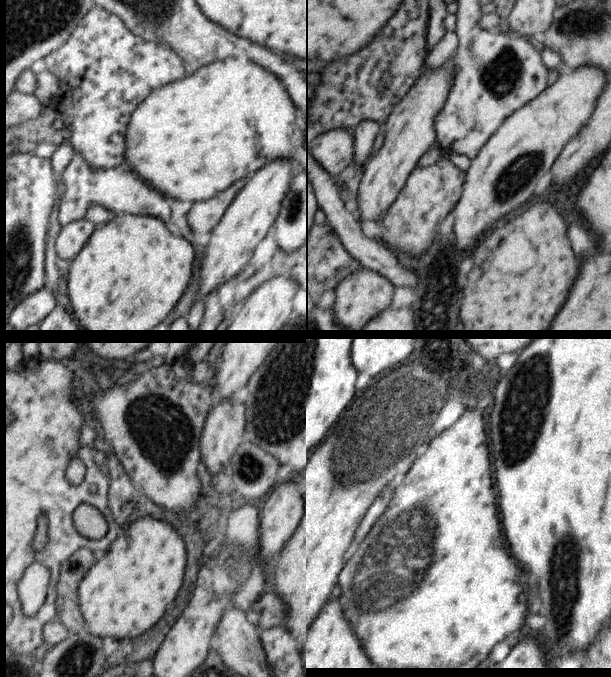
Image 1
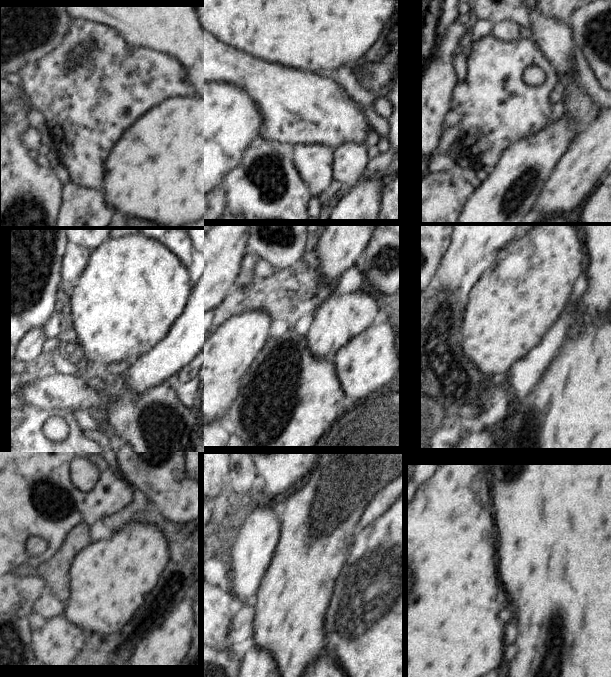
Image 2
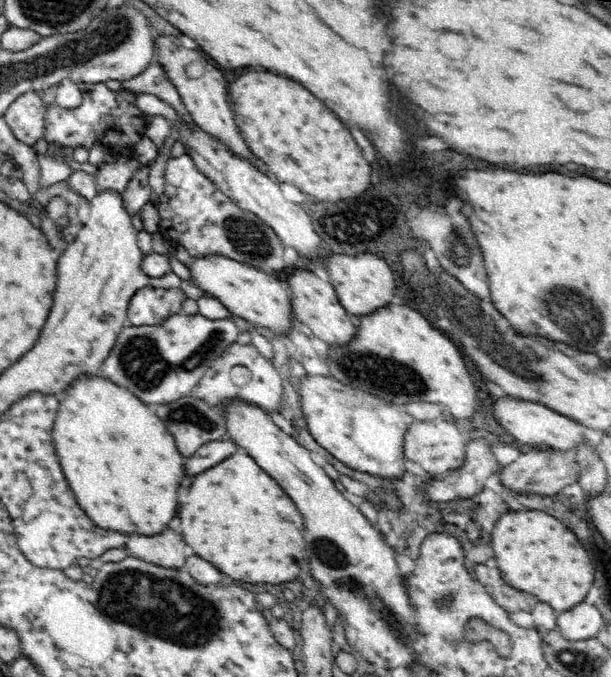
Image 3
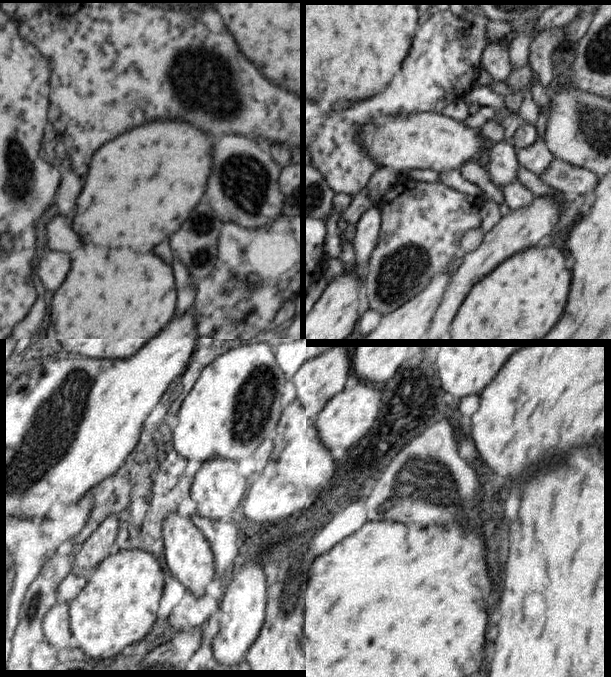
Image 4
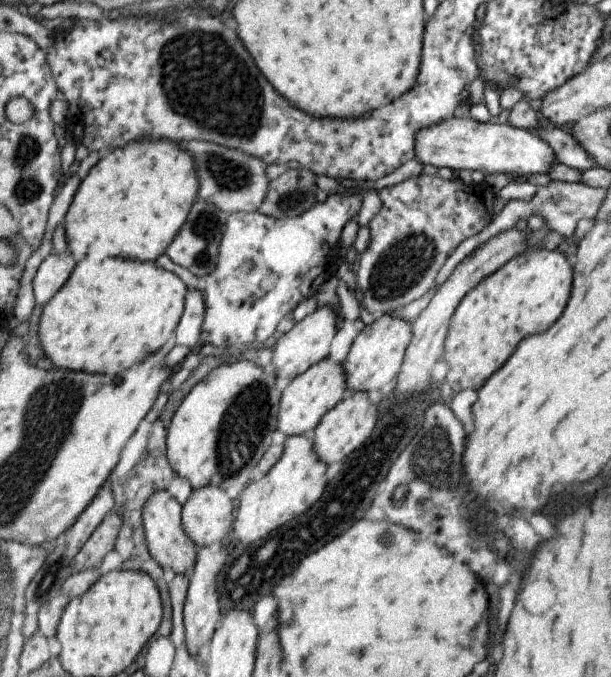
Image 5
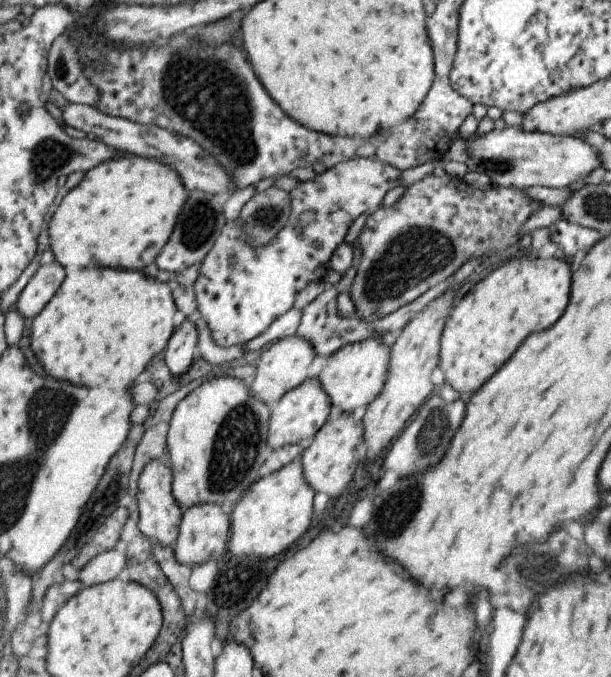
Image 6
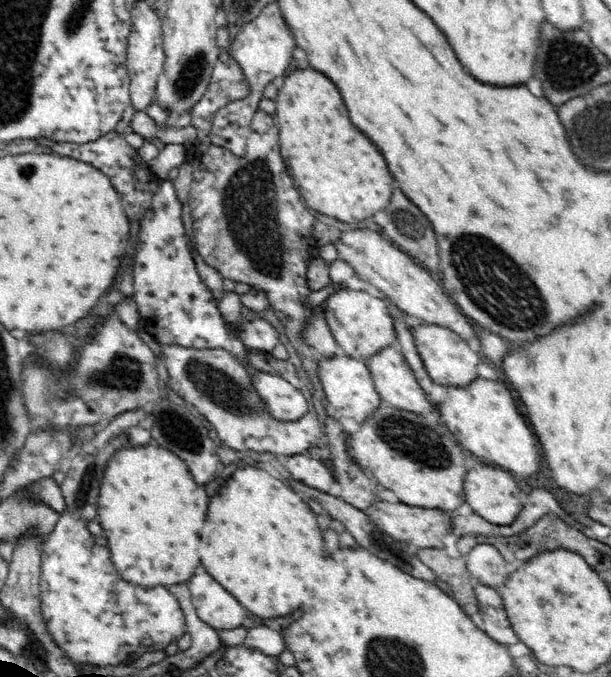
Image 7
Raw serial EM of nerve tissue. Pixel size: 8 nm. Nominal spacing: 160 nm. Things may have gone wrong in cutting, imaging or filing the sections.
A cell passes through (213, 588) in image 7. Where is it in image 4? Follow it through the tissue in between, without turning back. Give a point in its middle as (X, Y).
(54, 269)

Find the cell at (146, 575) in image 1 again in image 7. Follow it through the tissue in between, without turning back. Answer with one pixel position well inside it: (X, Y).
(559, 607)

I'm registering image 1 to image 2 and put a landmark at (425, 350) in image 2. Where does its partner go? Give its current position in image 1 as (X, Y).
(411, 344)

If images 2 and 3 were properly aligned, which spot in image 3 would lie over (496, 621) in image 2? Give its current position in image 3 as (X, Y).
(596, 180)

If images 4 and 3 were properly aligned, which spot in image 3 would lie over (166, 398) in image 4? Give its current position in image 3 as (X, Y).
(355, 490)

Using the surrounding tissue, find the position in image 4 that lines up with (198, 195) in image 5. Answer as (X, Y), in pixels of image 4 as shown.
(192, 197)

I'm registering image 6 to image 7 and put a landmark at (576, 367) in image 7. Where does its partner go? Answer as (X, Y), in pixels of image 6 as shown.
(333, 609)

